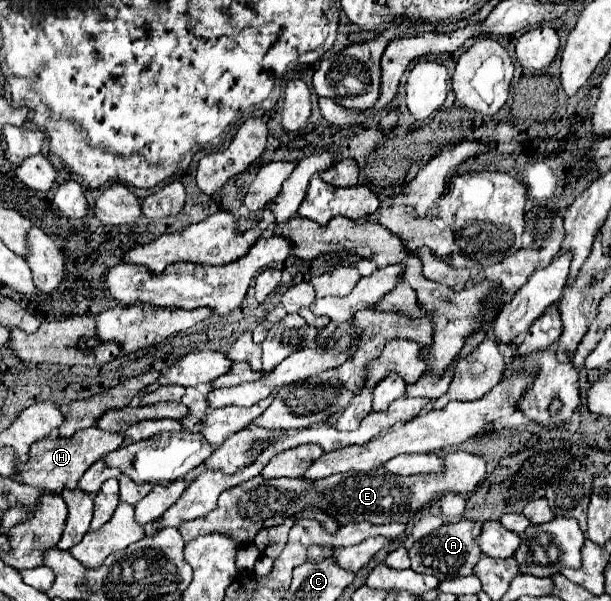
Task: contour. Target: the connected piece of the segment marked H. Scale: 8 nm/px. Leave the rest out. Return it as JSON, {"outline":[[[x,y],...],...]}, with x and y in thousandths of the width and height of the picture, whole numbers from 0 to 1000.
{"outline":[[[144,710],[131,720],[121,720],[118,727],[72,727],[59,740],[52,740],[49,764],[29,774],[29,787],[36,790],[43,807],[65,810],[79,820],[98,820],[105,810],[121,814],[128,810],[131,794],[151,770],[157,770],[164,760],[196,744],[200,727],[203,720],[180,720],[160,710]]]}

